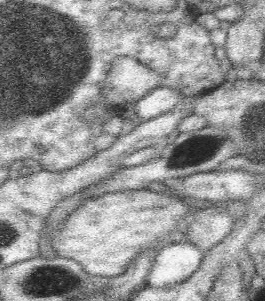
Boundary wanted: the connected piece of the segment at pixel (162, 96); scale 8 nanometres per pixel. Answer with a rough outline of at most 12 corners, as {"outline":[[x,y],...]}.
{"outline":[[157,87],[131,106],[148,121],[169,112],[184,96]]}

